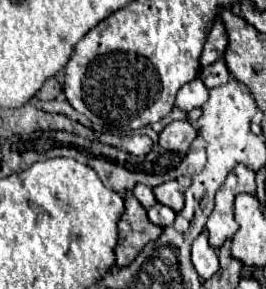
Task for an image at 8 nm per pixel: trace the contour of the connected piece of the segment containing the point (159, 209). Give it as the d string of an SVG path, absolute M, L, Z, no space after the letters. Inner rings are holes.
M153 204L149 210L149 220L153 222L153 224L157 224L157 226L169 226L169 224L173 224L173 220L175 220L175 212L169 208L169 206L165 206L165 204Z

